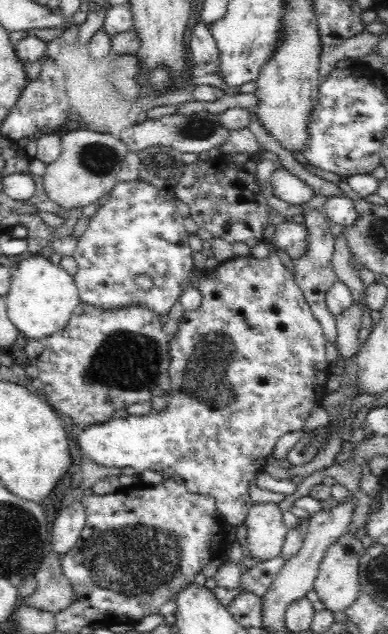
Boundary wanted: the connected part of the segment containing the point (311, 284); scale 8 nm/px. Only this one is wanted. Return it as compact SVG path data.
M322 208L304 214L302 225L306 227L307 245L302 255L292 257L291 262L292 268L294 268L295 279L302 293L305 295L314 318L320 323L327 342L334 344L337 349L336 317L326 303L328 289L334 284L334 280L337 278L331 263L331 258L333 257L335 249L335 239L332 235L330 225L328 224L328 218L323 215Z

